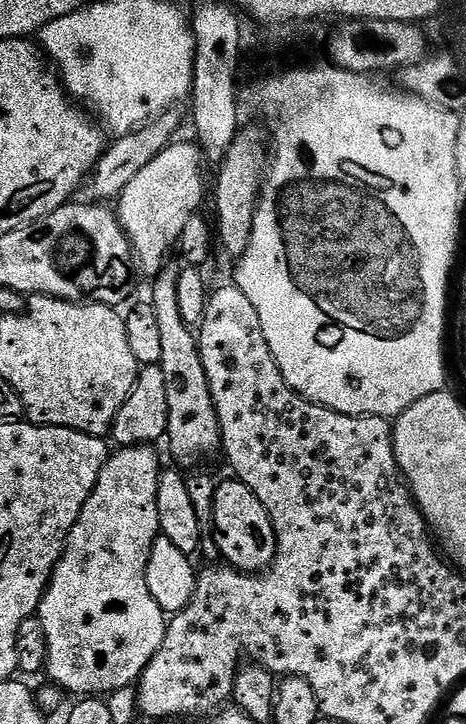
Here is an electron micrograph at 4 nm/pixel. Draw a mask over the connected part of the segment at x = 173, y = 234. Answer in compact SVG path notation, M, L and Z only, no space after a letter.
M173 142L156 155L154 162L146 162L146 166L130 178L126 190L120 192L114 211L128 245L132 247L131 259L139 275L141 272L147 278L155 278L165 268L167 260L164 259L177 245L186 222L201 211L204 174L200 166L202 155L195 143Z

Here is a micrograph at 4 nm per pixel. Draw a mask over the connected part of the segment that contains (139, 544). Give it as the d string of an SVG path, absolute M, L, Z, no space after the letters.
M124 446L116 450L120 452L113 451L109 455L108 461L98 474L98 482L94 486L86 506L82 506L82 514L78 514L78 522L74 522L74 526L70 530L64 553L61 554L60 561L57 562L56 568L52 572L52 578L48 582L48 589L40 600L38 618L42 622L48 643L46 673L48 672L49 678L52 679L49 681L65 693L77 692L75 695L83 698L111 694L119 688L133 686L143 676L146 666L154 658L154 654L158 654L158 650L162 646L162 638L168 629L168 620L166 613L158 606L158 602L154 602L154 594L150 594L150 586L146 586L146 566L150 562L150 550L154 546L156 537L160 535L156 495L158 494L158 478L162 471L162 463L160 464L159 458L156 457L156 450L152 446Z

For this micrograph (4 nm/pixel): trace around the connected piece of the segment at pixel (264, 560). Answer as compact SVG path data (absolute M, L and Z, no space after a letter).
M235 478L220 480L216 485L216 501L213 504L211 531L217 544L219 555L231 567L249 574L255 574L268 567L276 556L276 531L272 525L272 515L244 483Z

